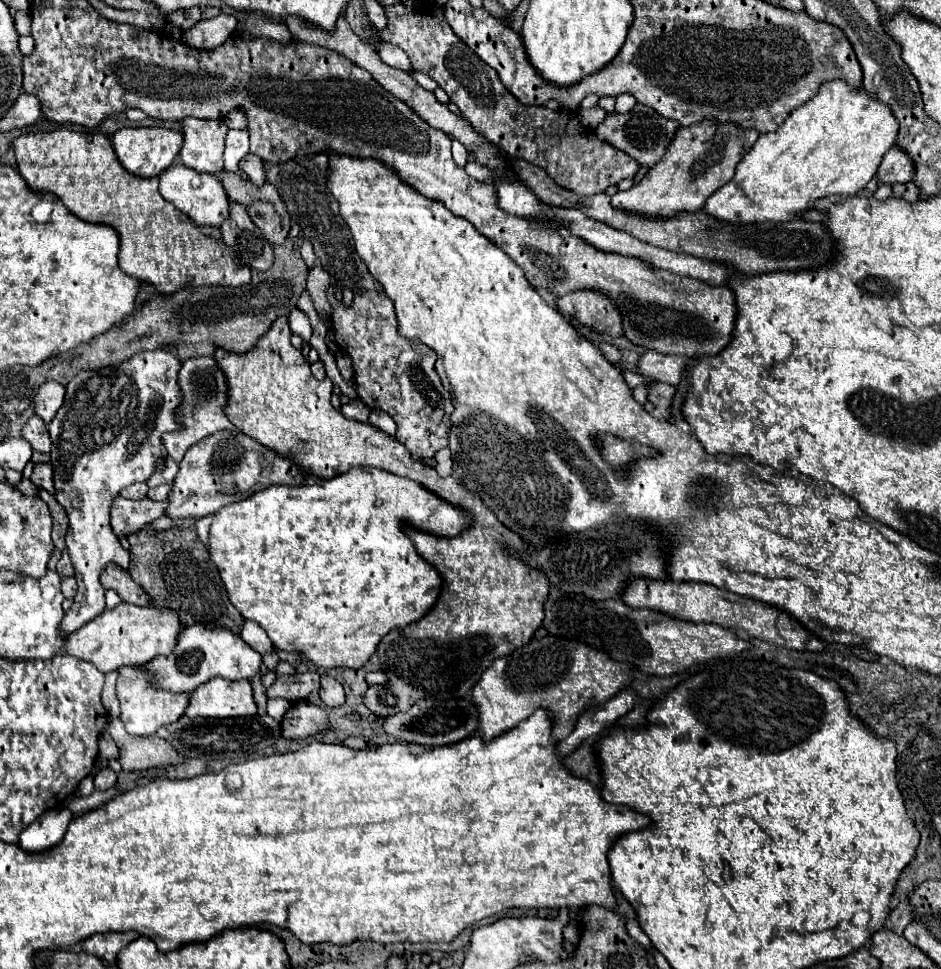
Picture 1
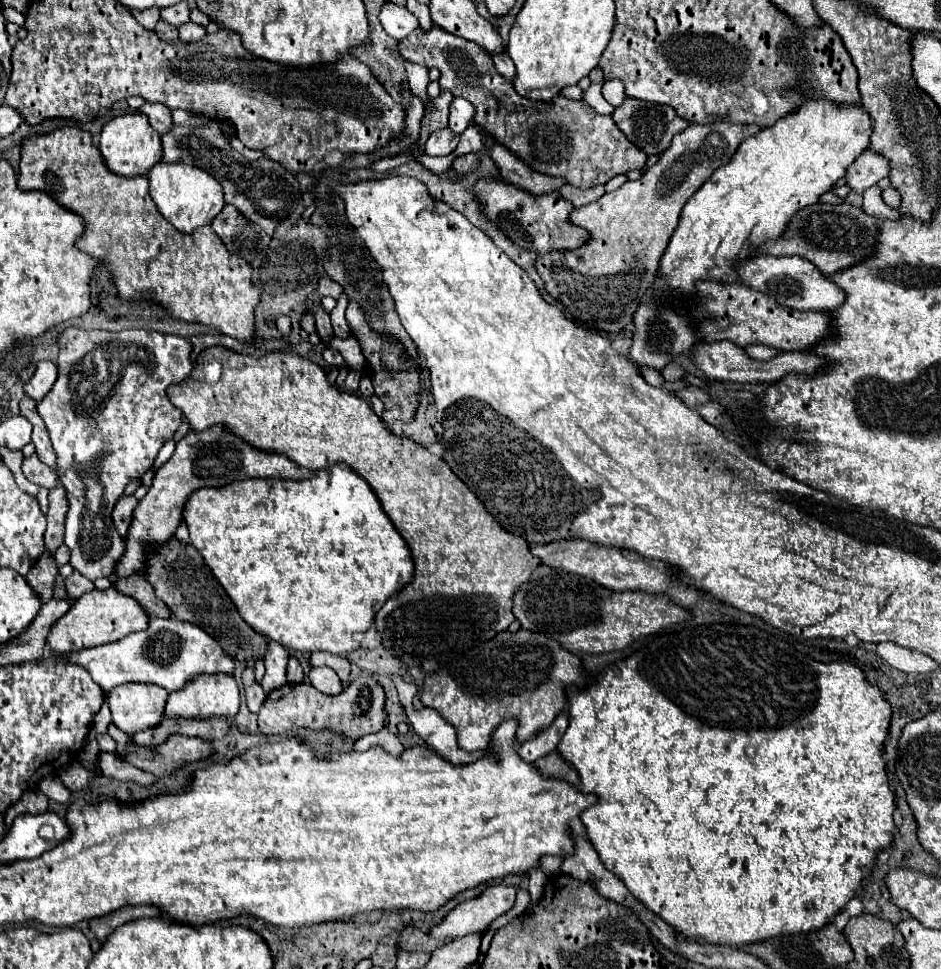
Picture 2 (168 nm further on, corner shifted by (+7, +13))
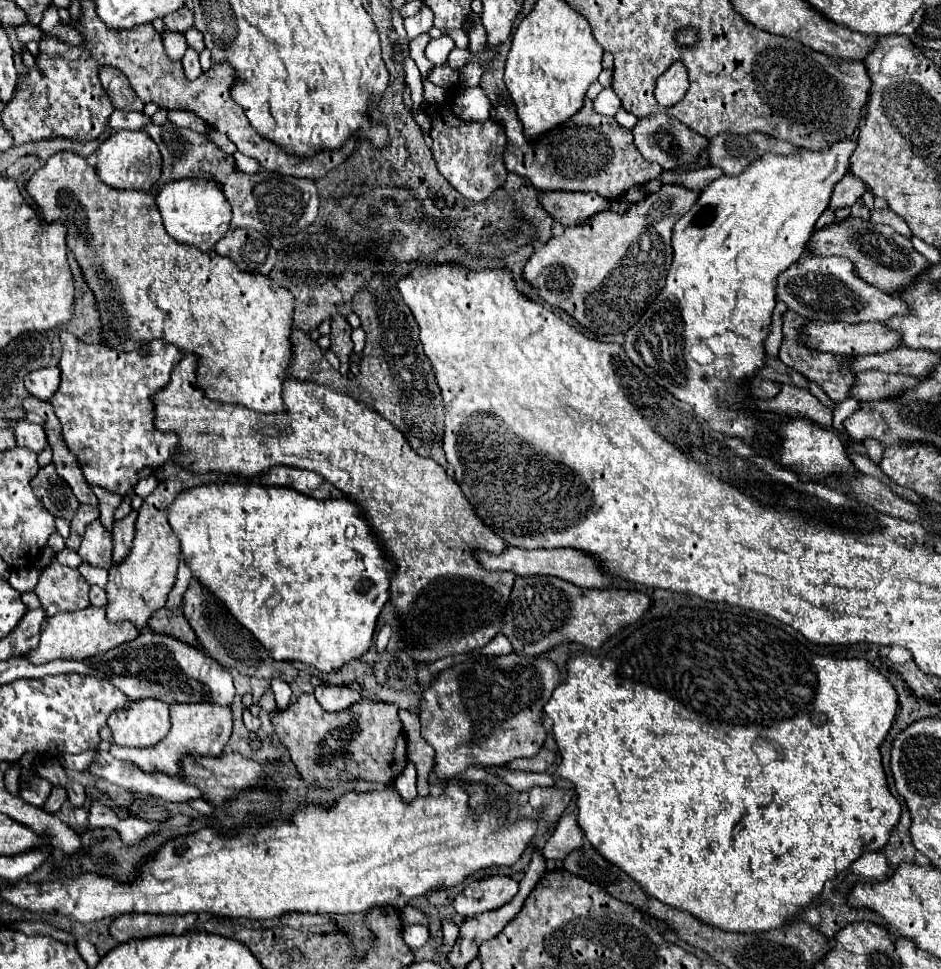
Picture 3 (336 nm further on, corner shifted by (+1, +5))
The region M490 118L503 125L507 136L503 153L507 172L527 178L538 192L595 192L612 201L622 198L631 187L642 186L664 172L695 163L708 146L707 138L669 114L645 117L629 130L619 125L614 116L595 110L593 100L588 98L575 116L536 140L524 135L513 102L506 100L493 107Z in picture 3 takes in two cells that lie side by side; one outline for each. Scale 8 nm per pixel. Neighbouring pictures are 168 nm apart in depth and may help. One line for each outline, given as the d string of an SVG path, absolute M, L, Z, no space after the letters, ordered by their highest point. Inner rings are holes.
M588 98L584 99L583 108L575 116L536 140L524 135L513 102L506 100L493 107L490 118L503 125L507 136L503 153L507 172L527 178L538 192L595 192L612 201L622 198L631 187L647 184L664 173L657 163L643 159L631 130L619 125L614 116L595 110L593 100Z
M657 113L639 120L636 126L632 128L631 133L643 159L657 163L664 172L695 163L699 159L699 155L705 152L708 146L707 138L691 131L681 121L675 117L670 117L669 114Z

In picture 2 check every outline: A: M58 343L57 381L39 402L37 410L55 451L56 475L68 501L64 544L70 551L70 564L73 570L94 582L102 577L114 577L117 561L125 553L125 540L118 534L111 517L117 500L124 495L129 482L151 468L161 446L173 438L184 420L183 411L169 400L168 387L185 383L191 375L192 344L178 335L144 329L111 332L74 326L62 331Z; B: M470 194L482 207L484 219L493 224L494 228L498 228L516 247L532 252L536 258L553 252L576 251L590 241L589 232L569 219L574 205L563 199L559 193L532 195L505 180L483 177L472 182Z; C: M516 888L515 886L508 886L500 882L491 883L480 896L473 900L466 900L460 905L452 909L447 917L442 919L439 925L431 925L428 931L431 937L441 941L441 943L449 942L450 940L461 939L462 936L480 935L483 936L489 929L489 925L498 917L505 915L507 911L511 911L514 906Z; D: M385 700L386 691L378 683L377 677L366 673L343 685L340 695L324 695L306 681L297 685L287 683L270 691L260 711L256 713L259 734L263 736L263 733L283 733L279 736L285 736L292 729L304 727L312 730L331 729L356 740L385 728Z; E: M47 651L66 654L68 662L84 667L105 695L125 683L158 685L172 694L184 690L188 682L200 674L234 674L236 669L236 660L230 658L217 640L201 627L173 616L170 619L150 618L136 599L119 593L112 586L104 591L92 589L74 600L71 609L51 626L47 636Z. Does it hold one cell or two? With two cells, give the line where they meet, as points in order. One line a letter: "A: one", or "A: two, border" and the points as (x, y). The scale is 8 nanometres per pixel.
A: one
B: one
C: one
D: one
E: two, border (150, 618), (148, 626), (143, 630), (131, 632), (112, 642), (82, 648), (66, 654)

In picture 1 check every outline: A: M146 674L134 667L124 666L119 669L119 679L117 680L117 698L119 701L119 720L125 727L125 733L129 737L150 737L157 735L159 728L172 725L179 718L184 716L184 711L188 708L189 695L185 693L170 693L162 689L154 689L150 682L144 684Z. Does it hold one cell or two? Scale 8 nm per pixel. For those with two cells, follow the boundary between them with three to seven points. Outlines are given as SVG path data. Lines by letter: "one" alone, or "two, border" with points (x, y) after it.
A: one

